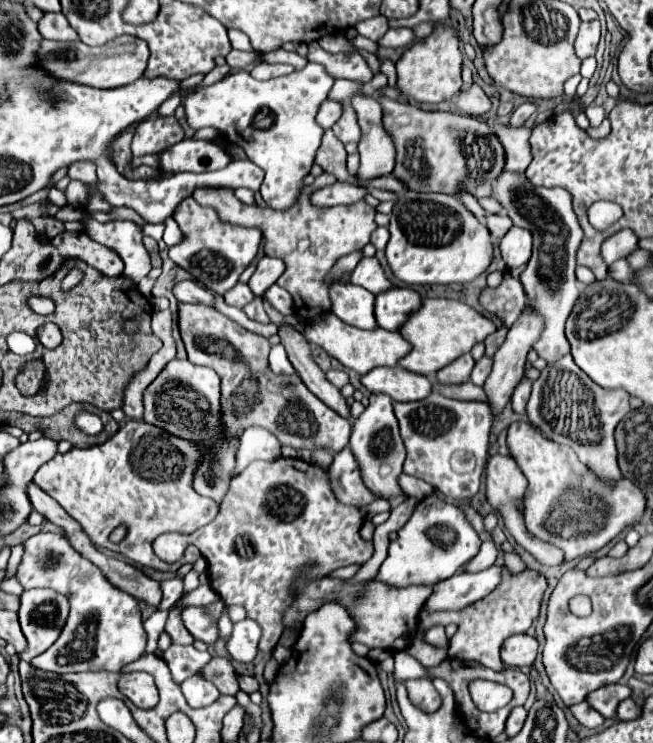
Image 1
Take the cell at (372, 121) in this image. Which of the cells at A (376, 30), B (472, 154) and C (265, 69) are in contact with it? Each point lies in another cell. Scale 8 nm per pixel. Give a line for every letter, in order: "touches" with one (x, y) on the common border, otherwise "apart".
A: apart
B: touches (388, 132)
C: apart

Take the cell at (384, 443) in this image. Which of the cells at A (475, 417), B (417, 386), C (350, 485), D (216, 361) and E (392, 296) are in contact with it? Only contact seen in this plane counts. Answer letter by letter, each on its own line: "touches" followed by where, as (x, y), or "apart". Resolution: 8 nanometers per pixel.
A: touches (399, 434)
B: touches (383, 394)
C: touches (360, 473)
D: touches (350, 433)
E: apart

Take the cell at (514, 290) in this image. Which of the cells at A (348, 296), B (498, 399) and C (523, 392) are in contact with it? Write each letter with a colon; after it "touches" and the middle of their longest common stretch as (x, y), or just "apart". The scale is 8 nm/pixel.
A: apart
B: touches (518, 317)
C: apart

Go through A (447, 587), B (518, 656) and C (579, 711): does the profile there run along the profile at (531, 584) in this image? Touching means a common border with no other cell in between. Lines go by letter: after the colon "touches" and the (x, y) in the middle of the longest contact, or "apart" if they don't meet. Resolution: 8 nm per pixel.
A: touches (467, 604)
B: touches (504, 641)
C: apart

